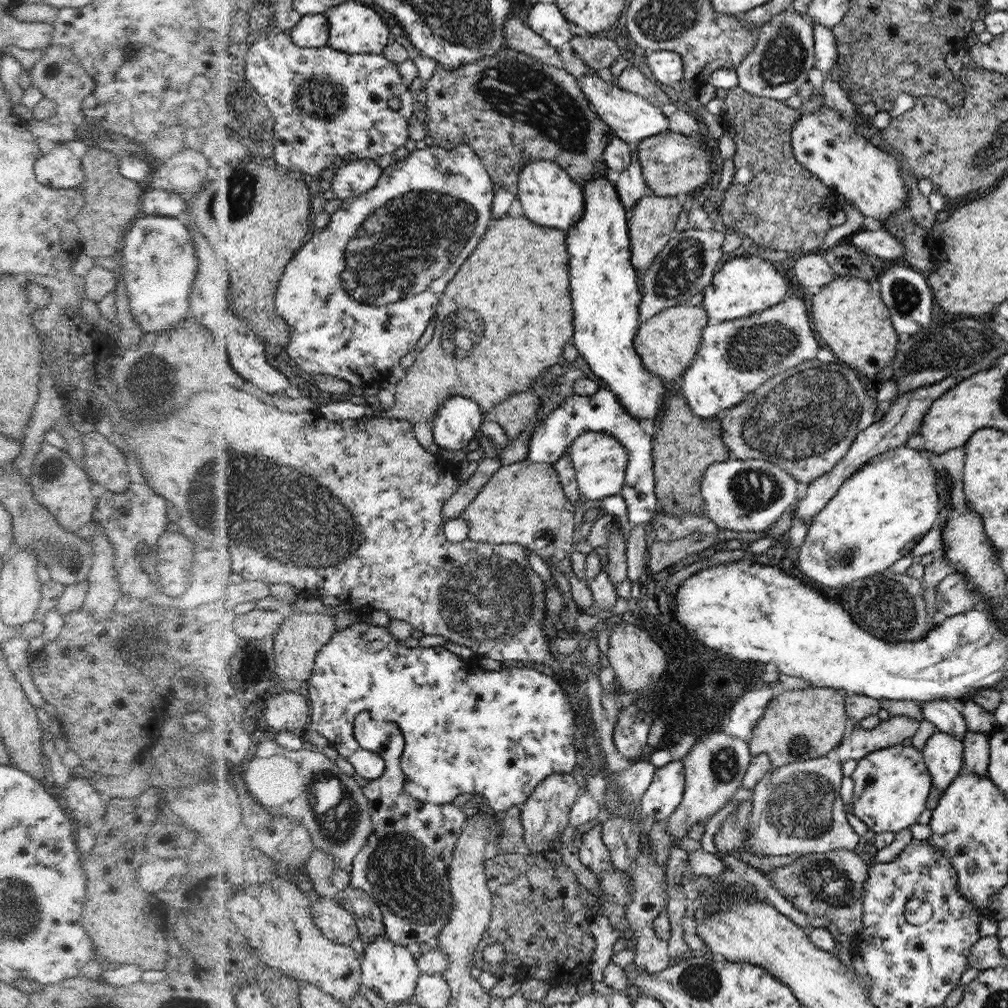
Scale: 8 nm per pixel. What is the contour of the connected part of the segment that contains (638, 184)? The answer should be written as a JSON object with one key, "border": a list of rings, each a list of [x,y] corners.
{"border":[[[638,146],[636,151],[630,154],[630,165],[614,176],[613,183],[618,188],[624,208],[628,208],[630,212],[642,197],[649,194],[648,185],[643,178],[642,166],[638,161]]]}

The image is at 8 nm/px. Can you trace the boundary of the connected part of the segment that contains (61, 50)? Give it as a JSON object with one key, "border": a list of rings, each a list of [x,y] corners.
{"border":[[[48,45],[43,57],[38,60],[30,70],[31,86],[35,86],[44,97],[52,100],[56,106],[56,114],[74,118],[80,112],[82,100],[92,94],[95,87],[93,76],[80,64],[74,53],[65,46]]]}

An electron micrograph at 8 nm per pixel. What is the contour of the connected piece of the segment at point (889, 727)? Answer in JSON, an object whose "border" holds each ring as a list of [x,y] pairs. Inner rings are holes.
{"border":[[[884,715],[884,718],[880,720],[875,728],[862,729],[860,725],[857,725],[857,729],[850,730],[850,735],[844,737],[844,740],[835,748],[833,755],[837,756],[838,760],[844,763],[848,760],[860,761],[866,754],[870,754],[870,752],[902,743],[906,738],[914,736],[919,726],[920,721],[911,717]]]}

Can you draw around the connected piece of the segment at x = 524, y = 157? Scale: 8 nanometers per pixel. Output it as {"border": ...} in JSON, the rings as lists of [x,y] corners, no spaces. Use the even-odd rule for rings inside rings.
{"border":[[[502,47],[495,55],[468,61],[455,69],[447,69],[440,63],[427,86],[427,94],[425,126],[435,145],[448,149],[468,145],[480,156],[480,161],[492,176],[492,182],[497,186],[503,184],[515,196],[519,173],[524,165],[532,161],[548,160],[558,164],[581,186],[592,181],[596,175],[612,174],[604,164],[603,155],[615,133],[591,108],[576,77],[563,68],[547,65],[516,49]]]}

